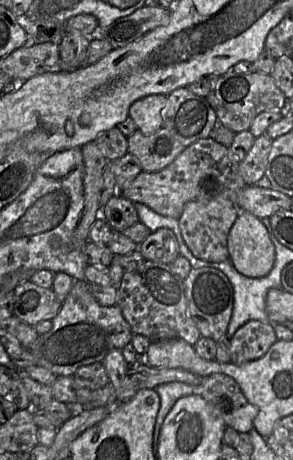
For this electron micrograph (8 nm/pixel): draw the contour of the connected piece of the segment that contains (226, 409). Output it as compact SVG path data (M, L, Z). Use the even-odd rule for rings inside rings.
M215 373L203 378L195 394L209 402L220 414L226 426L239 433L250 433L258 413L248 402L237 382L225 374Z

